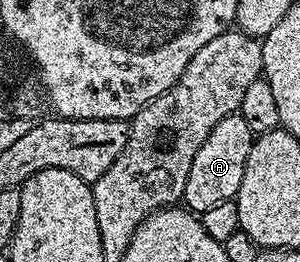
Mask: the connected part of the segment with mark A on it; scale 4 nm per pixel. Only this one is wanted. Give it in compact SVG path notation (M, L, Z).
M239 113L223 117L223 121L207 133L207 141L199 145L199 153L195 153L195 161L191 161L191 173L187 173L183 203L188 210L200 213L219 205L219 201L236 199L239 185L243 185L243 169L247 169L247 156L254 138L253 130Z

